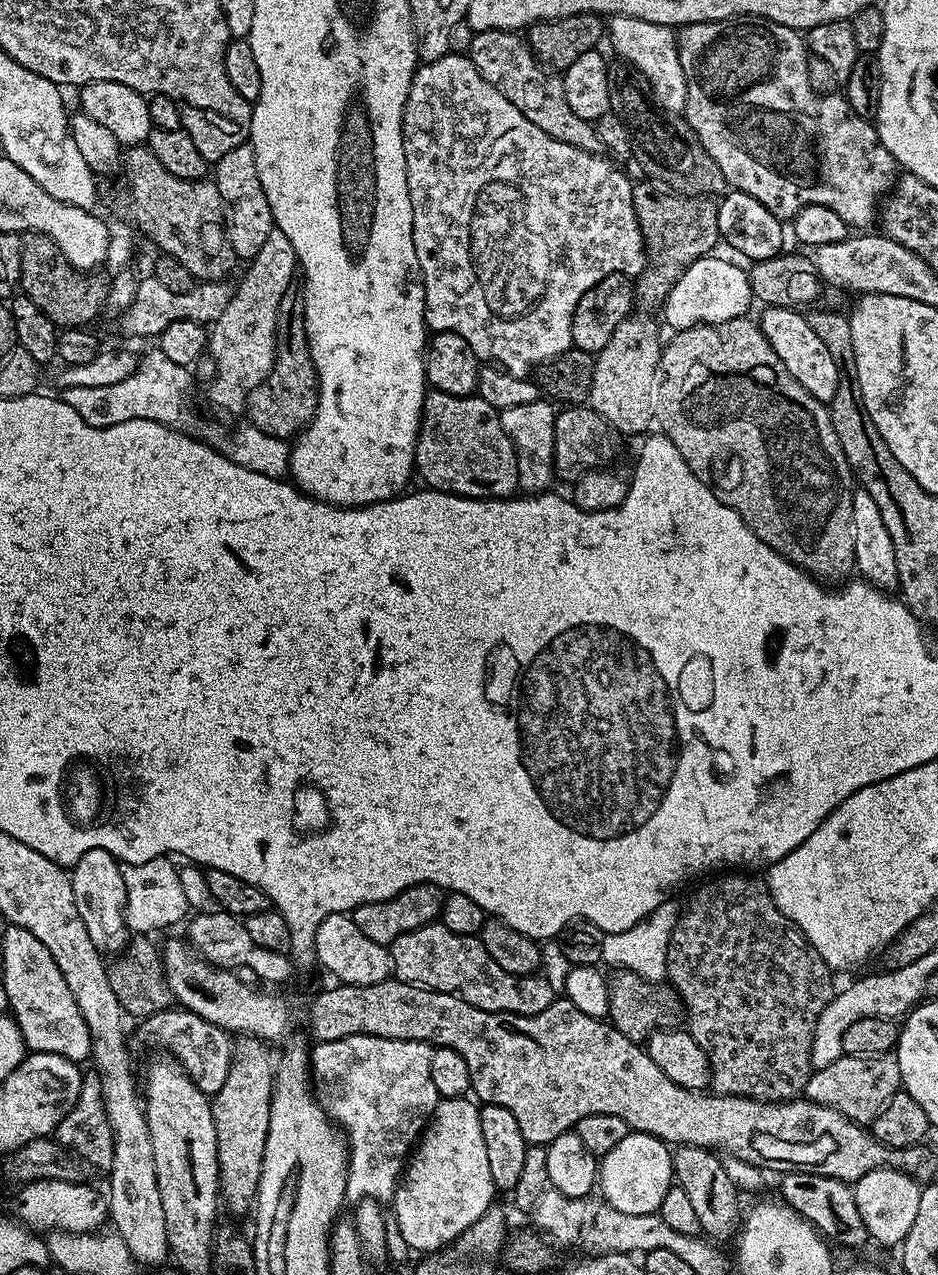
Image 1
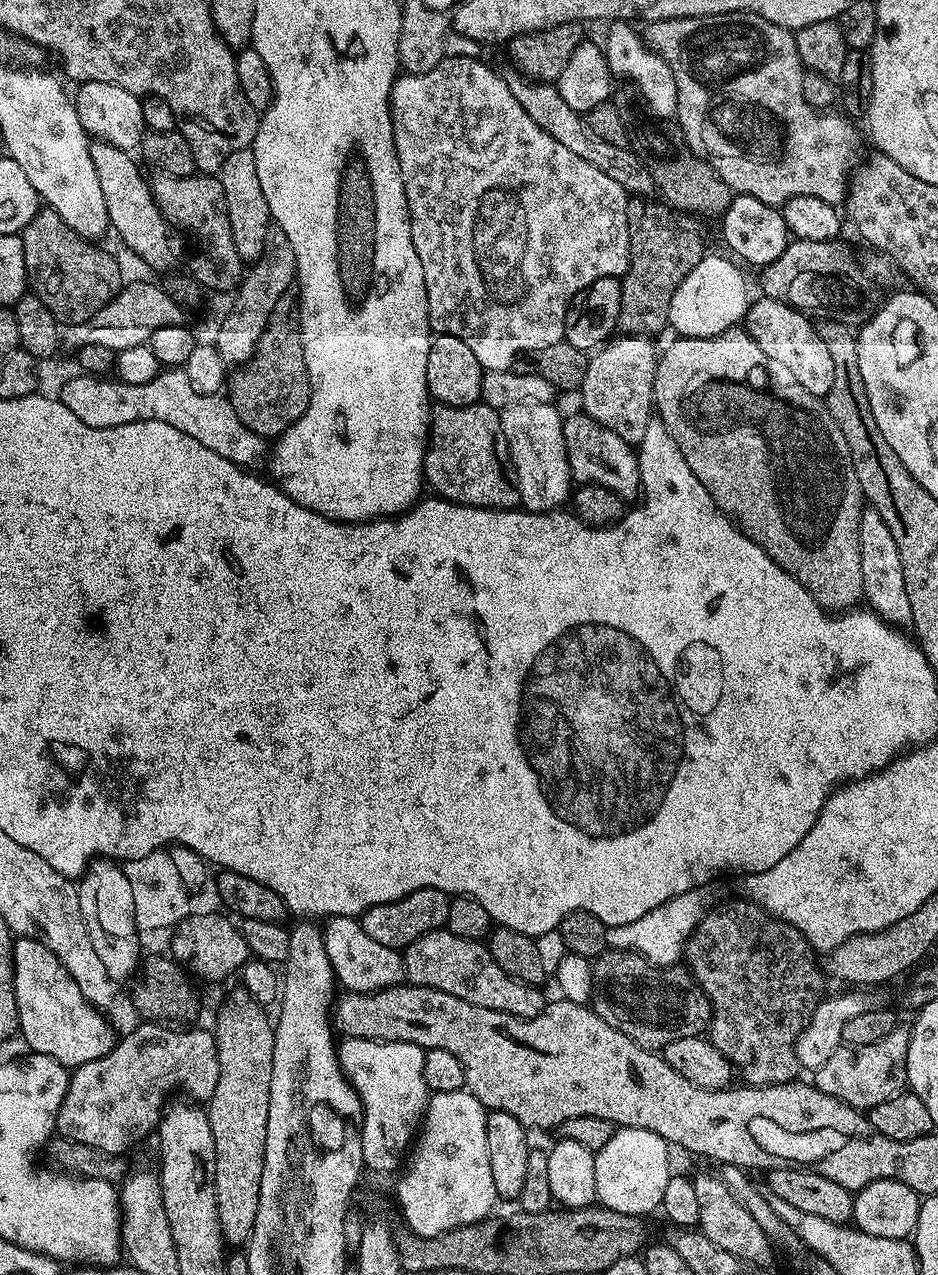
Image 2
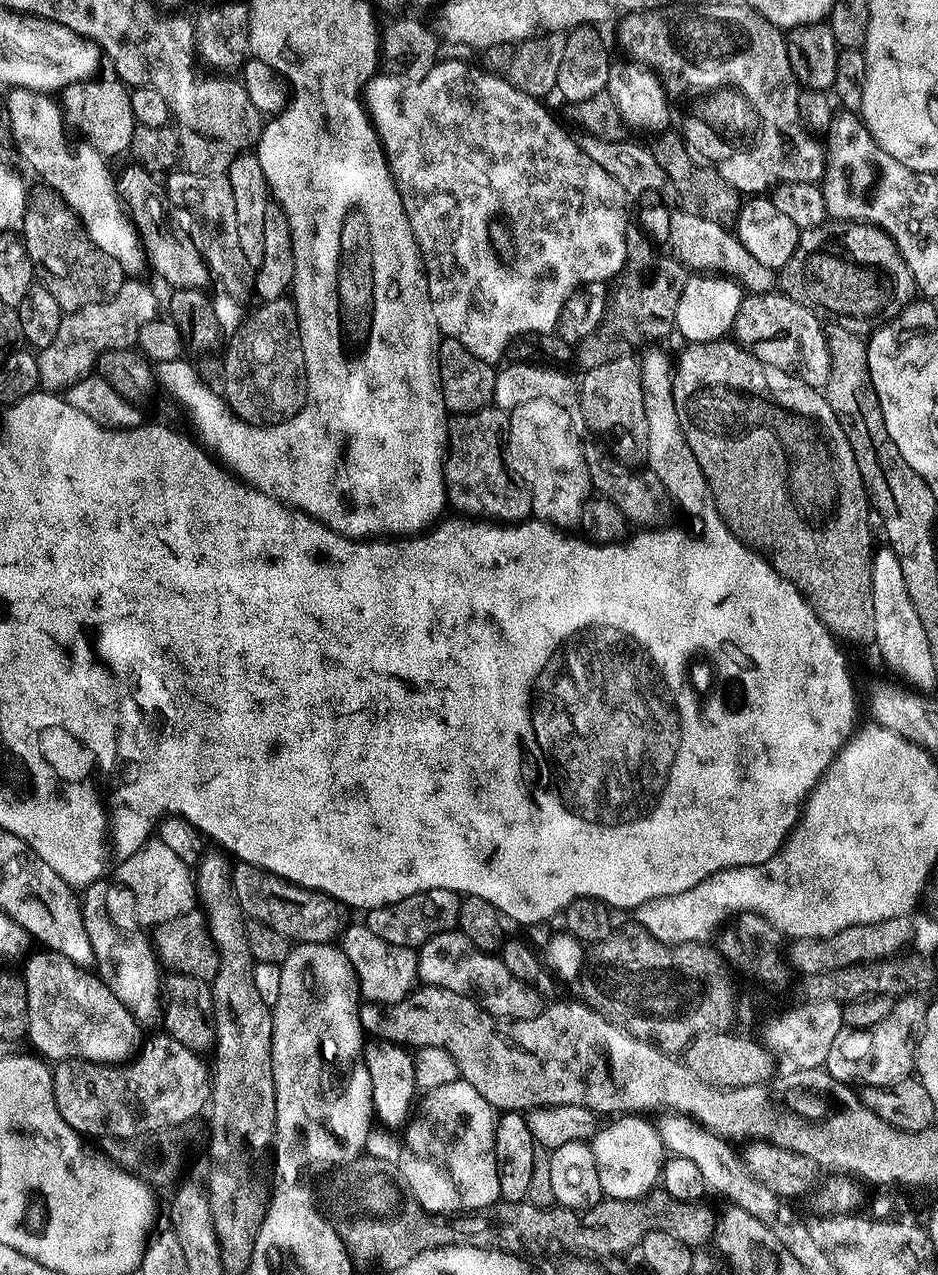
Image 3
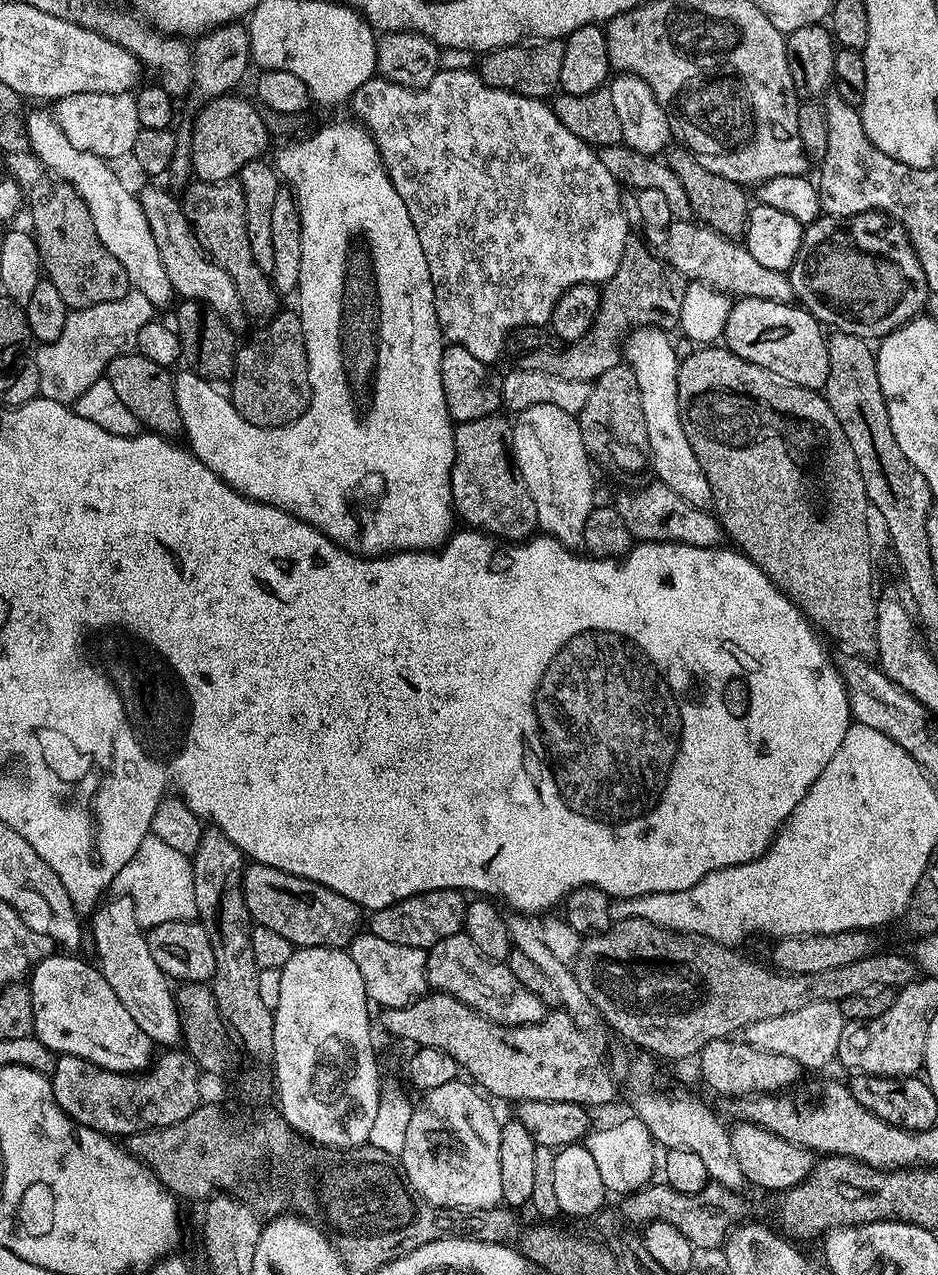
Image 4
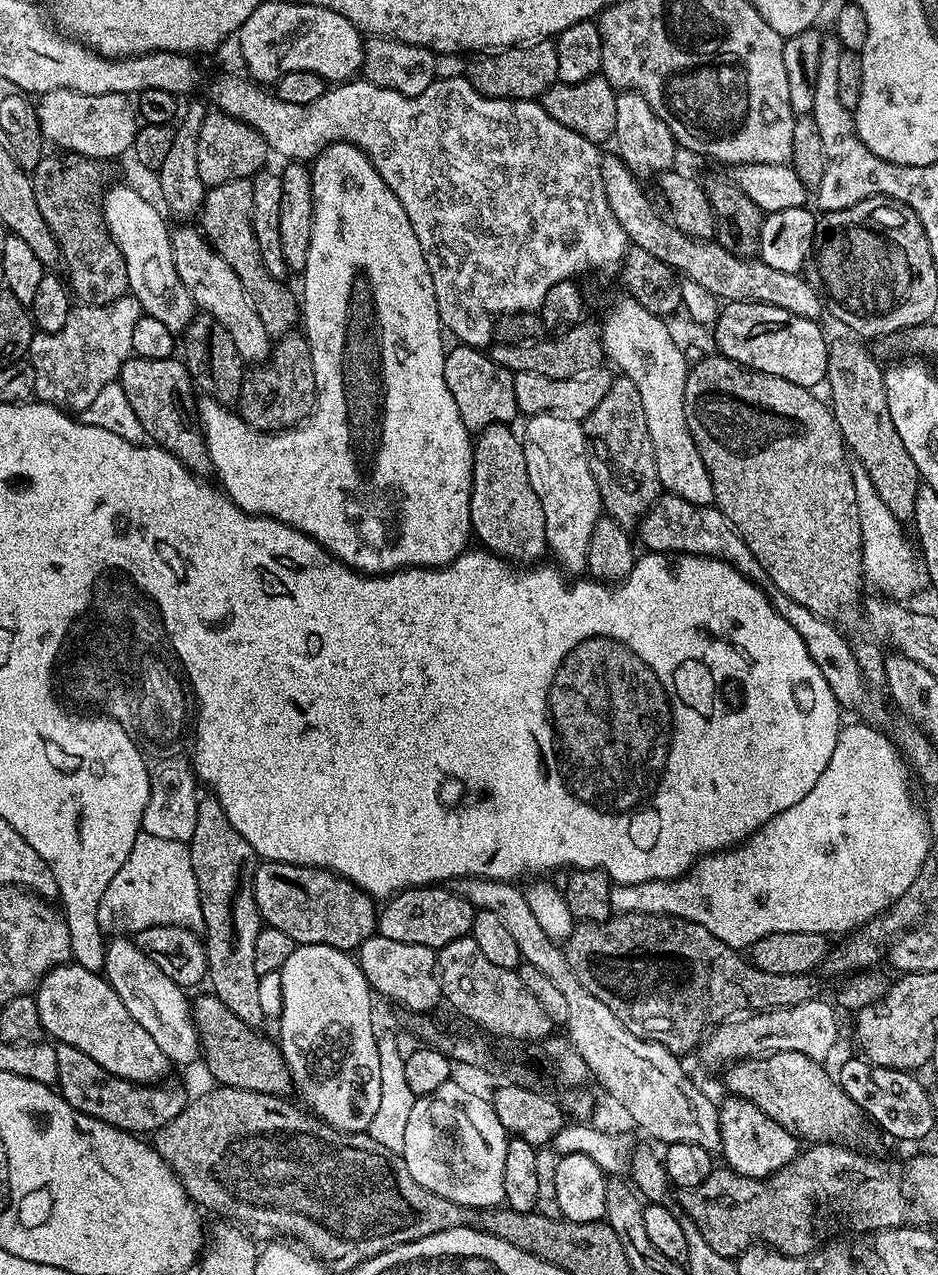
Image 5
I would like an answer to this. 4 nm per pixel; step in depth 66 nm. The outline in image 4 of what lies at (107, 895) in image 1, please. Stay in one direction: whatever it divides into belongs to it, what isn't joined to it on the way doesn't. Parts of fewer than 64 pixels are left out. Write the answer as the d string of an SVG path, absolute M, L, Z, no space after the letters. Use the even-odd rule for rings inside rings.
M123 894L117 897L117 900L112 900L109 904L103 903L92 916L92 934L99 956L96 958L98 967L142 1032L155 1045L175 1047L179 1045L176 1043L181 1043L183 1032L173 987L169 977L150 955L148 939L134 914L134 902Z

